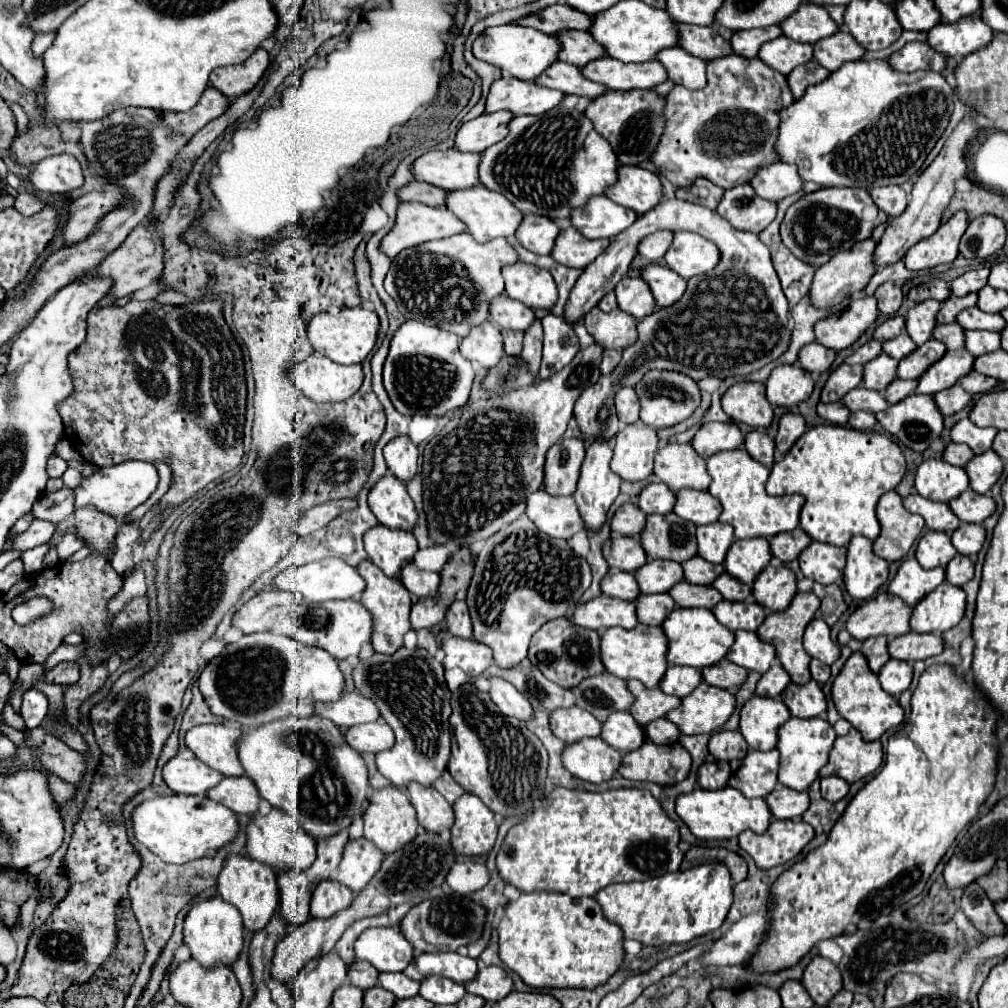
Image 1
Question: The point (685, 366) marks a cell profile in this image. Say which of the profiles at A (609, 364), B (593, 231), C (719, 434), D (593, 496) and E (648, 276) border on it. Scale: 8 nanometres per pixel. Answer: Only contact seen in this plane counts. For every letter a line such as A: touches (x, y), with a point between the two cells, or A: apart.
A: touches (615, 366)
B: touches (627, 228)
C: apart
D: touches (598, 437)
E: touches (674, 301)

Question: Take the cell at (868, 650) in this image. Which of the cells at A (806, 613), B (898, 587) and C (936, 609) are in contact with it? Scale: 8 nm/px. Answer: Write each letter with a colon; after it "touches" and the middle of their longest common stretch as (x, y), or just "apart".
A: apart
B: apart
C: apart

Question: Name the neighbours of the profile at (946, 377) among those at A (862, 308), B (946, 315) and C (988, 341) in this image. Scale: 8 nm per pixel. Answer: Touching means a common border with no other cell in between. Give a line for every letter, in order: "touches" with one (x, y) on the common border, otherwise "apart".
A: apart
B: apart
C: touches (969, 352)

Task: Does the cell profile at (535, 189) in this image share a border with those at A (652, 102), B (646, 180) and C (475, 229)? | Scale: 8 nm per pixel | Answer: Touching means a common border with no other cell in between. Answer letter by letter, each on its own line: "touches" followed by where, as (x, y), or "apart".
A: touches (602, 137)
B: touches (613, 182)
C: touches (504, 196)

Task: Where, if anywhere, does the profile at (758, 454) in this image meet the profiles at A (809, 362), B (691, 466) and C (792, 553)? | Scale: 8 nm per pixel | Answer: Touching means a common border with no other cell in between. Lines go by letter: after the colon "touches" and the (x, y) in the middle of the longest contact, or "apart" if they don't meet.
A: apart
B: apart
C: apart

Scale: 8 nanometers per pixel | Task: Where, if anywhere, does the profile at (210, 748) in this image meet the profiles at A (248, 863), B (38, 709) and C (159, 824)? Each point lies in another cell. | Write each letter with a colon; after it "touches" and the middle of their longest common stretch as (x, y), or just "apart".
A: apart
B: apart
C: apart

